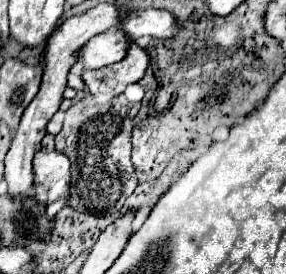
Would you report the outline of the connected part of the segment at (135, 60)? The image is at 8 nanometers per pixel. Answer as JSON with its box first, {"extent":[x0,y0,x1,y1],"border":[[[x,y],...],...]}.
{"extent":[81,44,149,96],"border":[[[131,44],[129,56],[125,56],[121,62],[99,68],[97,72],[83,72],[81,78],[87,86],[87,90],[95,94],[109,94],[119,96],[129,84],[139,82],[149,66],[149,56],[145,50],[141,50],[137,44]]]}

